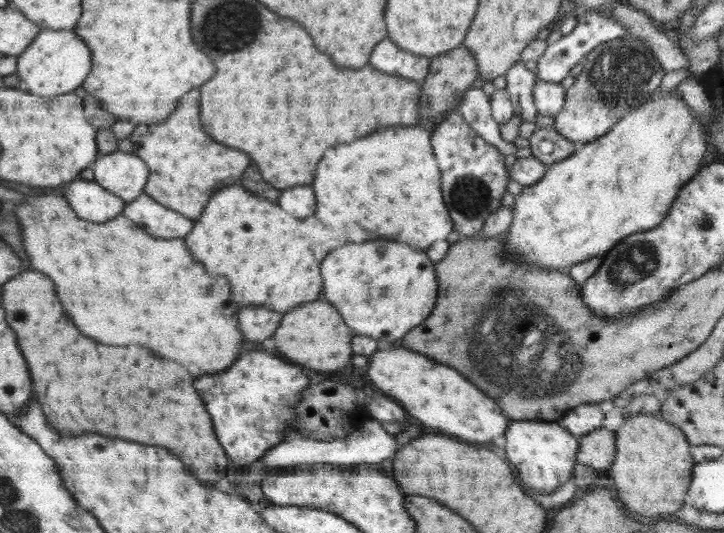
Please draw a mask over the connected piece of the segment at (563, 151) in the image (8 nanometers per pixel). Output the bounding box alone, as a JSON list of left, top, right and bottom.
[529,127,575,166]

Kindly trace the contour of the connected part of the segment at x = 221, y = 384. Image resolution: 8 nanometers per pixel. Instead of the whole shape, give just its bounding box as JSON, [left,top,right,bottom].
[196,352,308,466]

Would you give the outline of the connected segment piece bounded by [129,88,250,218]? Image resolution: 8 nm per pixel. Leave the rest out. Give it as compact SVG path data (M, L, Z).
M194 88L180 98L180 106L166 117L166 122L135 125L129 137L134 146L132 154L144 160L149 169L150 176L143 192L186 218L198 218L210 196L230 184L236 184L250 164L250 158L244 152L214 142L202 132L198 100L200 90Z

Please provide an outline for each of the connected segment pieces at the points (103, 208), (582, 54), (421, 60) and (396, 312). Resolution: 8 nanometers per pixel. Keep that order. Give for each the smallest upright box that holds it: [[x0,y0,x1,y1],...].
[[64,178,127,223],[536,10,628,83],[370,40,431,82],[320,240,438,349]]

